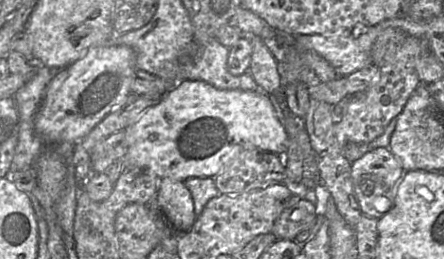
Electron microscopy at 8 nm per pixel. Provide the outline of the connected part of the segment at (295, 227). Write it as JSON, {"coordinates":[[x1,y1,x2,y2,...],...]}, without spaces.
{"coordinates":[[293,195,276,220,272,233,278,239,294,239,316,219,315,203]]}

